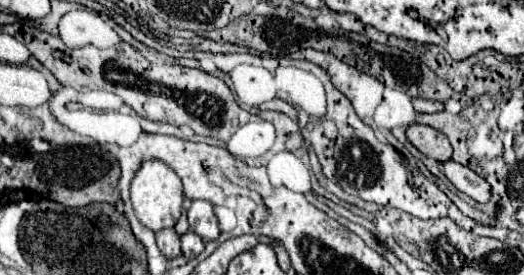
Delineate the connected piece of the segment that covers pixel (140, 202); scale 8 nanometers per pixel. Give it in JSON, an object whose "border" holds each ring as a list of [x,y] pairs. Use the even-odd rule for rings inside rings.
{"border":[[[145,160],[131,180],[131,202],[139,222],[145,224],[147,228],[155,232],[161,228],[171,228],[181,216],[181,202],[183,202],[181,180],[169,164],[163,164],[161,160]]]}

